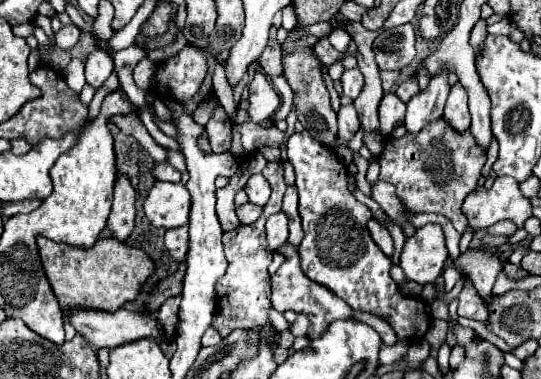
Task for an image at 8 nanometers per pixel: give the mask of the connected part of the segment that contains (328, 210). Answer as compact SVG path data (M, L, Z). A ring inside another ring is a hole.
M303 129L301 133L291 135L287 157L297 175L299 215L305 231L299 245L299 257L305 275L335 291L353 309L385 317L399 339L423 337L431 323L427 305L417 297L403 297L403 293L399 293L397 283L389 275L391 261L371 239L367 229L367 221L373 219L373 213L349 191L347 167L339 161L337 153L331 147L323 147L319 141L309 137L307 129Z

